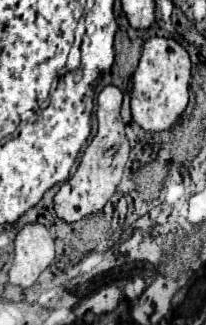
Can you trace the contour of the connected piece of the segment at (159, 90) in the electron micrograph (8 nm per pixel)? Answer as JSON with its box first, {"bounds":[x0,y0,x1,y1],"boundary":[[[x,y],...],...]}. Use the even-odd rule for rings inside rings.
{"bounds":[132,36,190,132],"boundary":[[[154,36],[144,42],[138,70],[134,72],[132,88],[132,116],[146,132],[160,132],[170,128],[188,104],[190,82],[190,58],[188,52],[173,38]],[[168,56],[174,56],[174,64],[168,64]]]}

